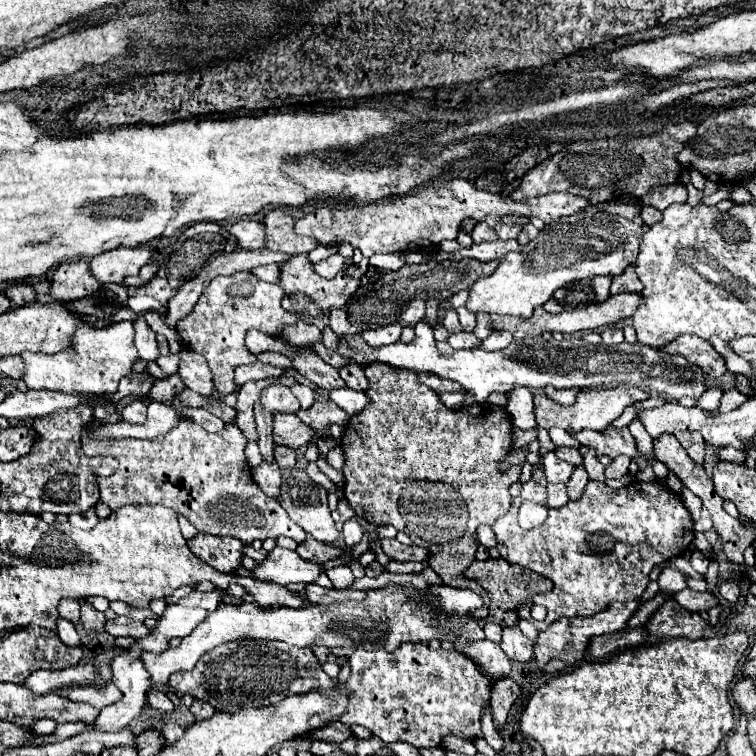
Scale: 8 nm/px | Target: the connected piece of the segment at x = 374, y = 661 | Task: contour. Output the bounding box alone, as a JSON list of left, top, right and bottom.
[338,642,490,748]

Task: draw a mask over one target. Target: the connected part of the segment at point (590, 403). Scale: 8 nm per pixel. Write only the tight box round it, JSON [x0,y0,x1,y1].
[534,386,650,432]

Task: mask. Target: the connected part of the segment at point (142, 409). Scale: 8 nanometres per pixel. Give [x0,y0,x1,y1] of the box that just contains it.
[122,400,146,424]

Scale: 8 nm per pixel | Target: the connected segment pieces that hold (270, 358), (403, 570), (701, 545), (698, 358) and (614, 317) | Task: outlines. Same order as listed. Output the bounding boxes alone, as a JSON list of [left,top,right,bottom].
[[258,352,292,370],[386,560,428,574],[693,532,713,560],[664,334,728,378],[490,294,640,340]]

